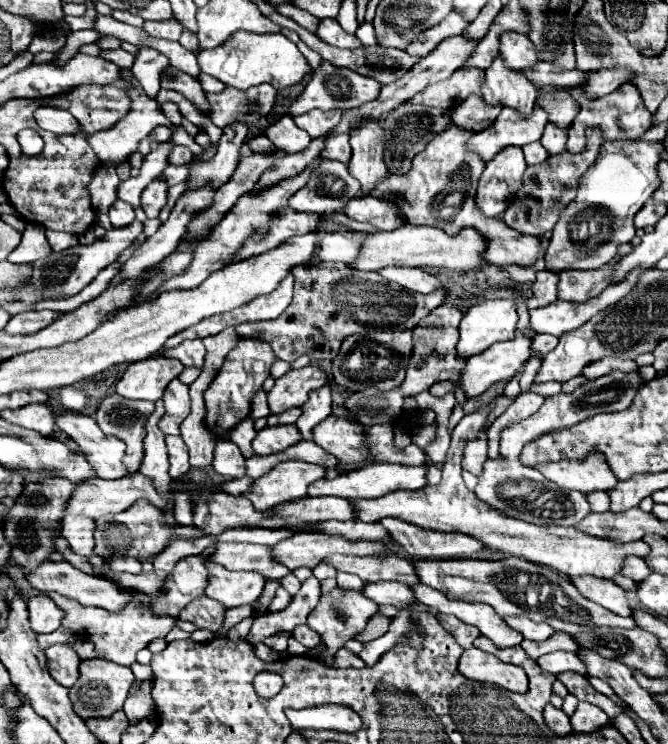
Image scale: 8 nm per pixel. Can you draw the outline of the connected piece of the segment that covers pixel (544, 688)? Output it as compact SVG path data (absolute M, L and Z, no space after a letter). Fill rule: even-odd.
M477 636L473 646L487 652L487 654L493 654L493 656L497 656L501 660L507 660L507 663L517 664L527 672L527 676L529 676L529 692L525 692L525 694L509 692L509 700L513 700L513 704L517 704L517 708L521 708L521 712L525 712L525 716L529 716L529 722L537 720L537 726L541 726L541 722L545 722L541 712L543 712L543 706L551 698L551 686L553 686L553 682L557 678L553 674L547 674L545 670L541 670L539 664L533 658L529 658L527 652L521 646L511 646L511 648L499 650L485 636ZM515 648L519 650L517 654L515 654Z

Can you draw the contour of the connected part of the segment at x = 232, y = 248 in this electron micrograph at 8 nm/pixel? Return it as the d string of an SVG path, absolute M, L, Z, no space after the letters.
M317 158L295 178L287 178L287 180L281 180L273 186L261 188L253 194L241 196L237 200L237 204L217 224L217 236L213 236L213 240L209 240L209 244L201 244L201 248L197 248L197 260L193 260L193 264L189 266L189 272L185 272L185 276L177 276L177 280L169 280L169 284L165 284L165 288L161 288L161 290L165 292L165 290L173 290L173 288L193 288L193 286L201 284L209 274L225 268L229 264L229 260L235 260L235 256L241 250L245 238L249 238L253 234L263 234L265 236L265 226L267 226L269 218L273 218L279 208L289 204L289 198L307 182L311 170L317 168L321 162L323 162L323 158Z

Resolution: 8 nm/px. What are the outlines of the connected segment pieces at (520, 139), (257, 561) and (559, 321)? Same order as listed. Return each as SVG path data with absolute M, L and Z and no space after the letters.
M539 104L529 116L507 106L485 132L477 132L469 140L469 148L487 162L505 146L525 146L539 140L547 122L547 112Z
M217 542L215 552L207 556L207 560L221 564L227 570L261 570L265 572L265 578L275 580L281 580L289 574L283 564L277 564L273 556L269 556L269 546Z
M635 268L633 272L629 272L625 276L625 280L617 282L617 284L611 284L609 288L605 288L597 298L591 298L591 300L585 300L585 302L569 302L569 300L555 300L553 304L547 304L543 308L535 308L535 310L529 310L531 314L531 328L537 332L537 334L553 334L553 336L561 336L563 332L569 332L569 330L575 330L583 324L587 324L593 316L597 316L599 312L603 312L605 308L613 306L613 304L619 304L629 292L633 292L633 288L637 286L641 274L645 270L641 268Z

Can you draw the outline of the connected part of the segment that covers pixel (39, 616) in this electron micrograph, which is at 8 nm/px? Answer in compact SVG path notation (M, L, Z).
M45 594L33 596L27 602L27 606L29 606L31 628L37 634L41 634L41 632L55 632L61 626L63 612L61 612L61 608L57 608L57 604L49 596L45 596Z

